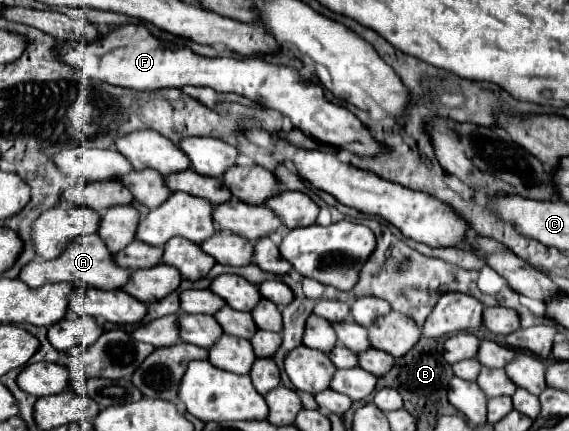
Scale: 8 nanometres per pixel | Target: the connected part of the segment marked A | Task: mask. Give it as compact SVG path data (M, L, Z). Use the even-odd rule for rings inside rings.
M82 235L76 237L56 259L44 261L34 259L22 267L18 279L22 279L28 287L42 287L46 283L86 283L96 289L120 289L128 281L128 269L118 267L112 261L112 253L106 249L104 241L98 235Z

